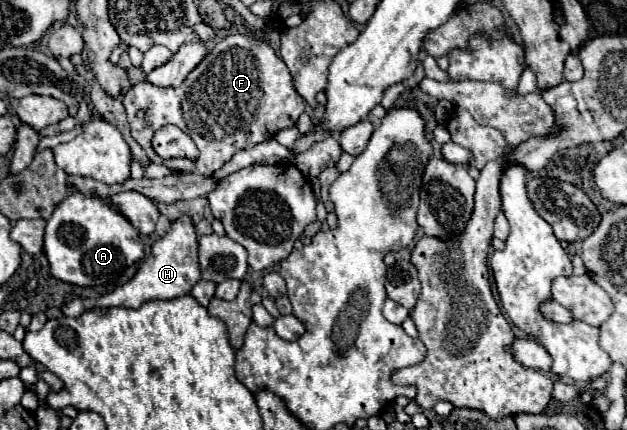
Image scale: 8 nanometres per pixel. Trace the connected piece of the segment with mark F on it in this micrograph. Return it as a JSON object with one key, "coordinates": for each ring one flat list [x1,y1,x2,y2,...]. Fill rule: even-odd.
{"coordinates":[[234,34,220,40,186,76,182,86,160,88,150,82,140,82,124,94,124,108,128,112,134,140,146,150,154,164,164,164,178,172,198,172,210,176,220,170,238,150,254,148,256,144,274,138,274,134,282,128,296,126,306,102,294,90,286,64,276,56,270,44],[166,124,178,126,194,140,196,148,200,150,196,162,166,160,154,152,152,136]]}

